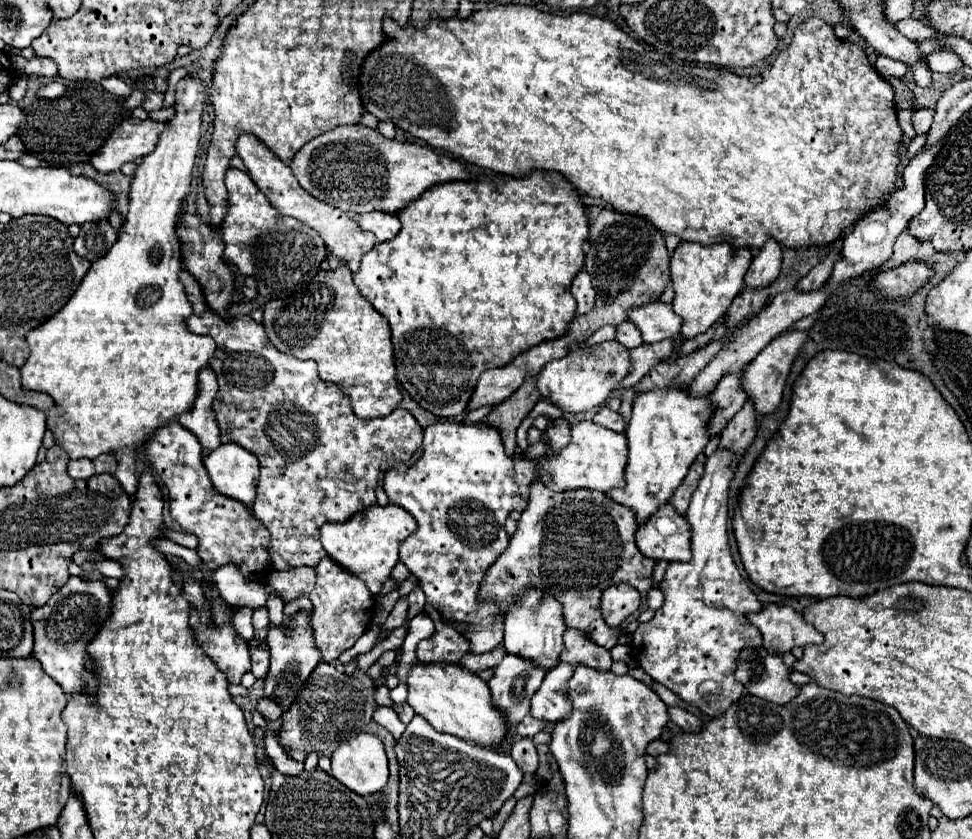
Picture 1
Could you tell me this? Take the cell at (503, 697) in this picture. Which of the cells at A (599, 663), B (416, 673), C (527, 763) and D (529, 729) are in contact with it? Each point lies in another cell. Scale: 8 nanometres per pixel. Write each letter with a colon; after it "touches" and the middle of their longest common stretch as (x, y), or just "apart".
A: apart
B: touches (501, 711)
C: touches (511, 744)
D: touches (518, 723)

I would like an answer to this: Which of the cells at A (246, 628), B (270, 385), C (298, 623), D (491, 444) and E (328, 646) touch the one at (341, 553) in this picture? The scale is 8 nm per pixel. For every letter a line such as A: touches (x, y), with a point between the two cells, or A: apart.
A: apart
B: touches (338, 522)
C: apart
D: touches (412, 518)
E: touches (352, 574)

